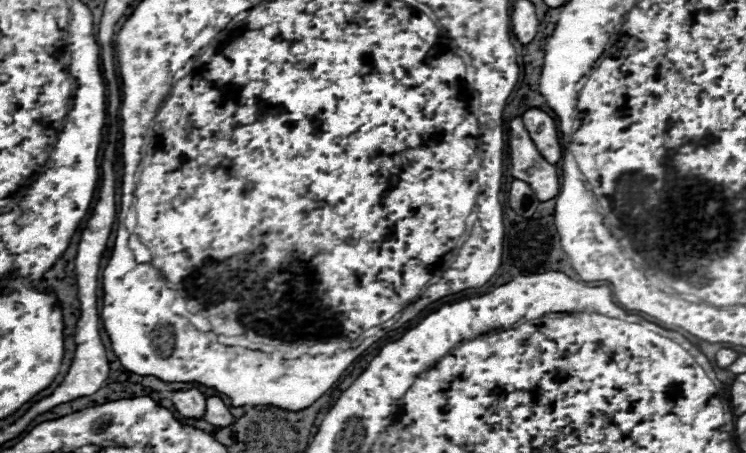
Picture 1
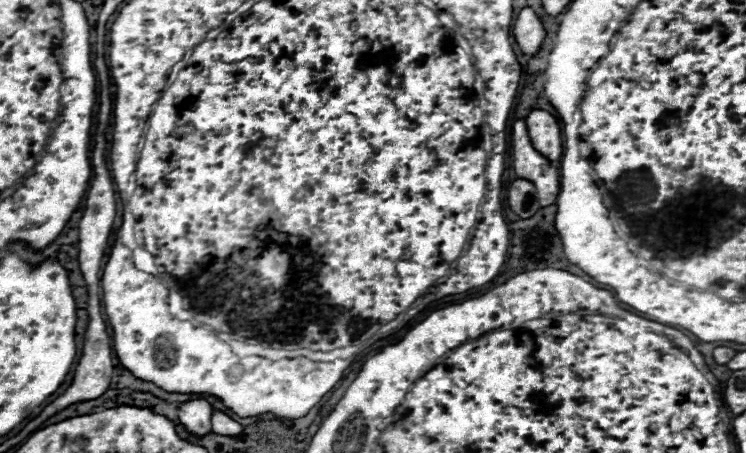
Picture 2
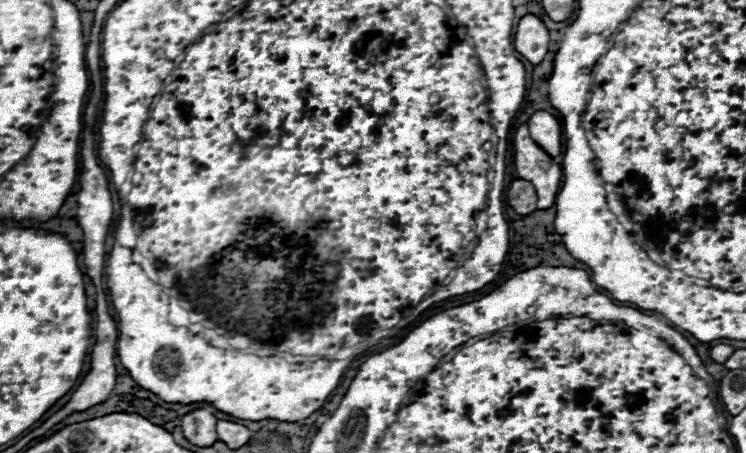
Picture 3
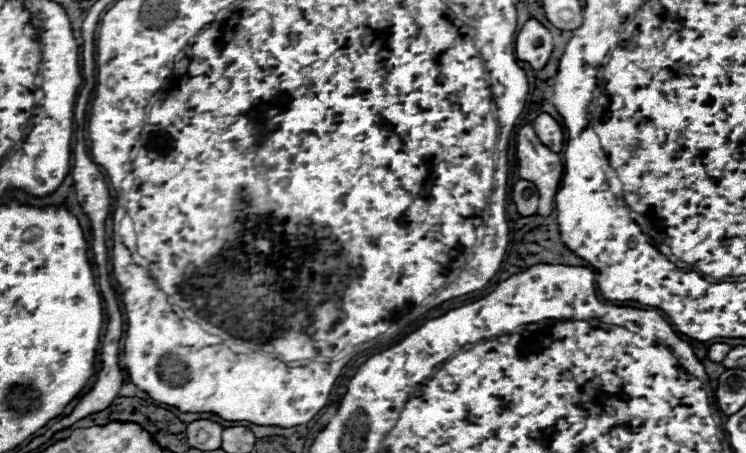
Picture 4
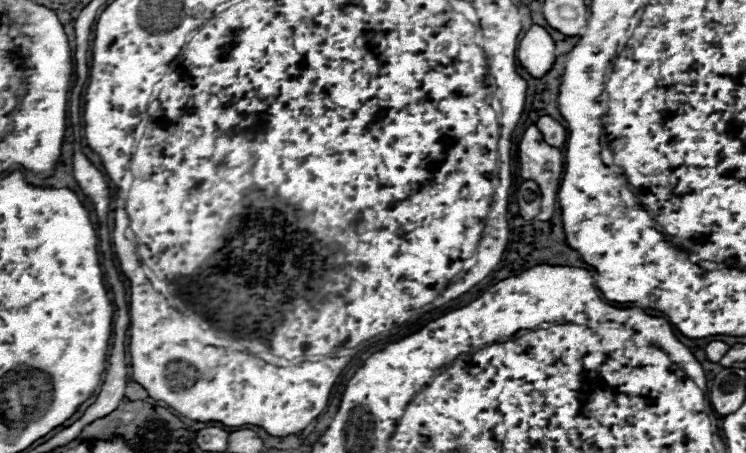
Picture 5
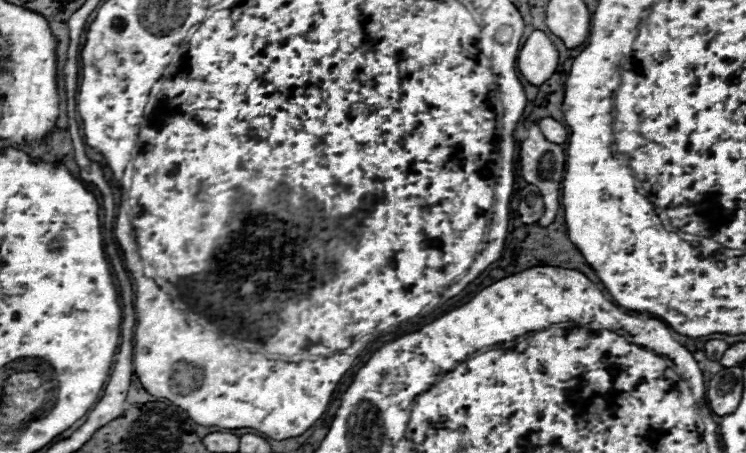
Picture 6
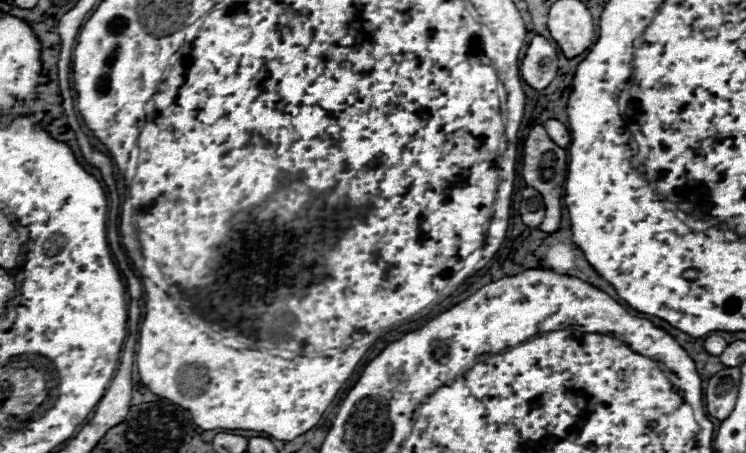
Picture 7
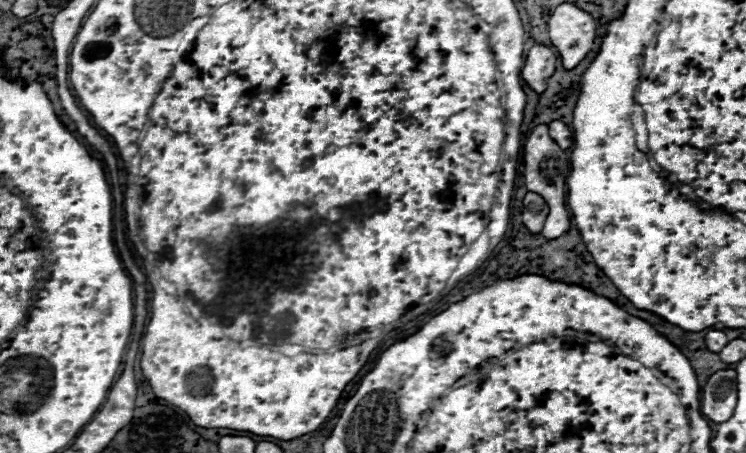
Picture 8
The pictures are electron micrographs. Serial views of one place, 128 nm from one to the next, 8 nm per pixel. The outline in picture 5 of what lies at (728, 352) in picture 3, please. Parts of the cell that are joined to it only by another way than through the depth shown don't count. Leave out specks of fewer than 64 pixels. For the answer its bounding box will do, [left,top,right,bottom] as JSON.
[706,342,728,362]

